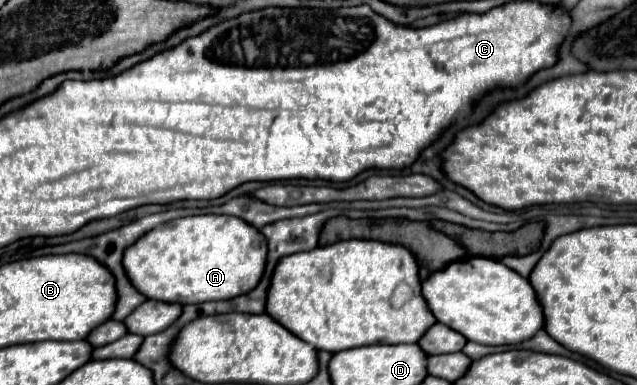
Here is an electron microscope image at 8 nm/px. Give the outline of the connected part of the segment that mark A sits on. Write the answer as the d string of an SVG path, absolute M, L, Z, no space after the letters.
M227 215L173 219L145 233L123 255L131 283L149 299L169 303L205 303L253 291L267 265L267 239L257 227Z

